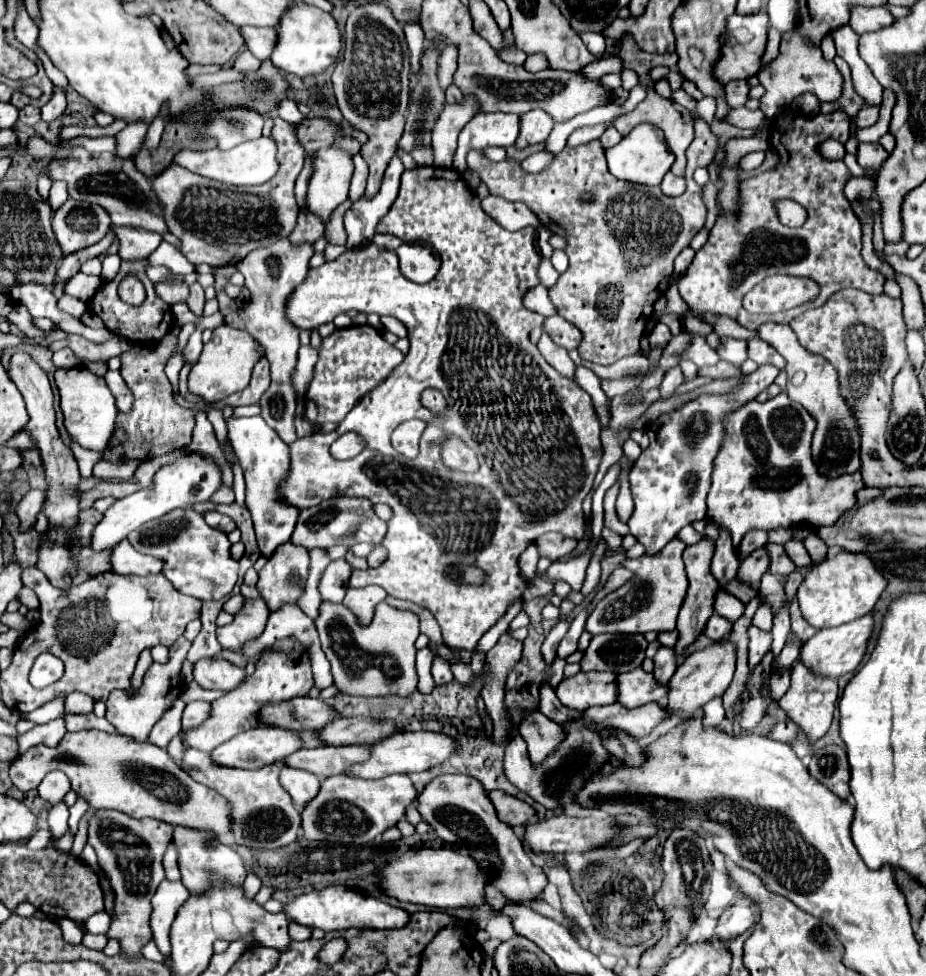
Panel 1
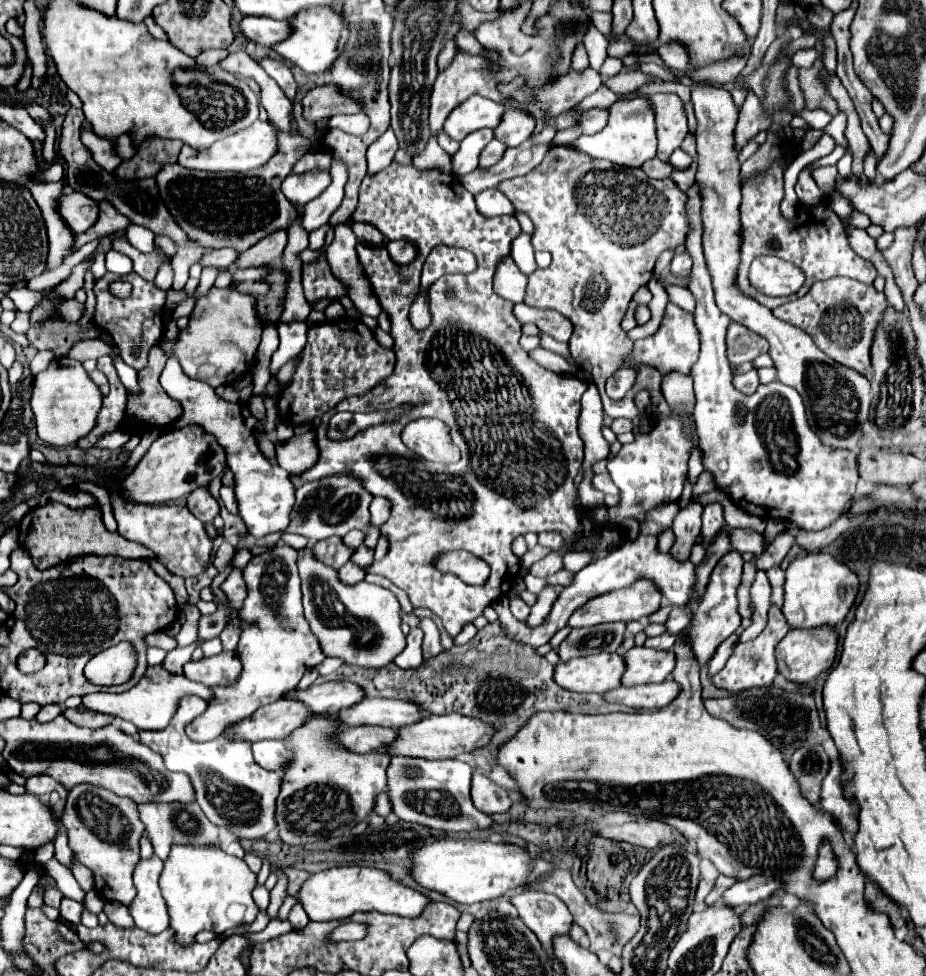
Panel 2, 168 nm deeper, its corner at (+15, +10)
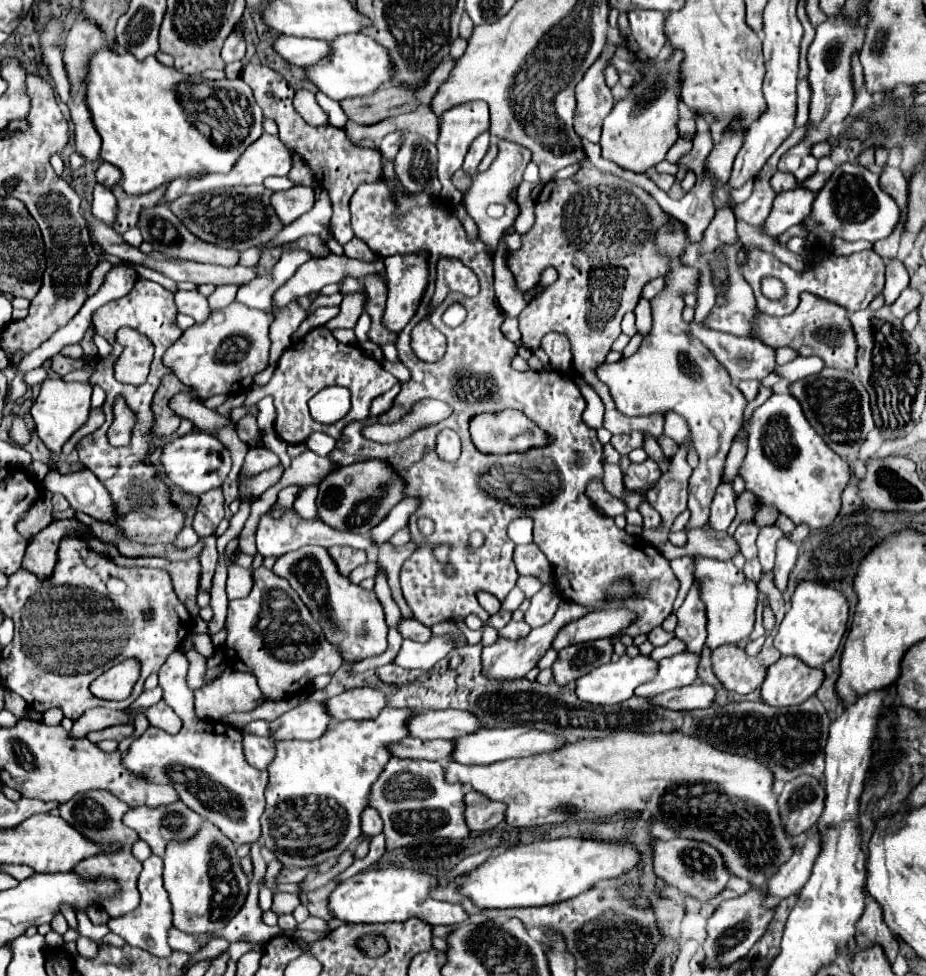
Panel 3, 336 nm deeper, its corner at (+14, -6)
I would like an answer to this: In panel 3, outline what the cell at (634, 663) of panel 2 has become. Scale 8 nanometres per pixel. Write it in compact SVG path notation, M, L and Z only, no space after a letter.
M686 650L676 656L670 656L666 660L660 660L658 676L654 680L638 686L636 694L652 698L666 690L688 686L688 684L696 682L696 678L698 678L698 664L700 664L700 654L686 652Z

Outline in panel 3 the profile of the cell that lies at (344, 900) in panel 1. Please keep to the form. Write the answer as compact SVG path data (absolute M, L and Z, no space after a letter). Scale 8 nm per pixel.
M388 868L388 869L370 869L358 872L356 876L348 878L346 882L342 882L330 896L330 910L334 914L334 918L344 920L344 922L352 922L352 924L380 924L380 922L404 922L408 918L424 918L430 925L456 925L466 922L470 916L468 912L460 906L460 904L450 904L450 902L442 902L430 899L430 890L434 888L436 880L434 876L426 874L426 872L418 872L418 870L408 870L408 868Z

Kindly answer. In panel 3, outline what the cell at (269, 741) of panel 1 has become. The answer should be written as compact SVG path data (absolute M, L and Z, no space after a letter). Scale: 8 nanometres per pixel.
M304 700L276 718L270 726L274 740L314 740L326 732L330 720L332 716L326 712L326 702Z

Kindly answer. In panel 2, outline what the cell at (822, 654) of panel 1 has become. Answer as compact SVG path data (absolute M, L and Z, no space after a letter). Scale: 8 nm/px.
M821 626L813 630L791 630L779 644L777 644L777 666L787 680L793 680L795 684L813 682L821 672L829 670L837 656L837 630L833 626Z

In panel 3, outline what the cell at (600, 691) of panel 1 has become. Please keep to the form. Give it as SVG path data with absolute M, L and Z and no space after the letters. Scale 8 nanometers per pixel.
M638 654L634 658L630 656L622 656L618 662L608 662L604 666L598 666L594 668L594 672L588 672L586 676L582 676L578 682L576 682L576 694L578 698L582 698L584 702L590 702L590 704L620 704L624 700L628 700L630 696L634 696L634 690L648 682L648 680L654 680L658 672L658 662L652 660L650 656L644 656L644 654Z

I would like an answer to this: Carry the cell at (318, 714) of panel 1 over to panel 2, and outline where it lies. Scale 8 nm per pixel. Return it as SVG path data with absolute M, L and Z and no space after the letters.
M323 682L311 684L305 690L295 690L297 700L303 702L315 714L337 714L341 708L347 708L363 700L361 688L351 682Z

